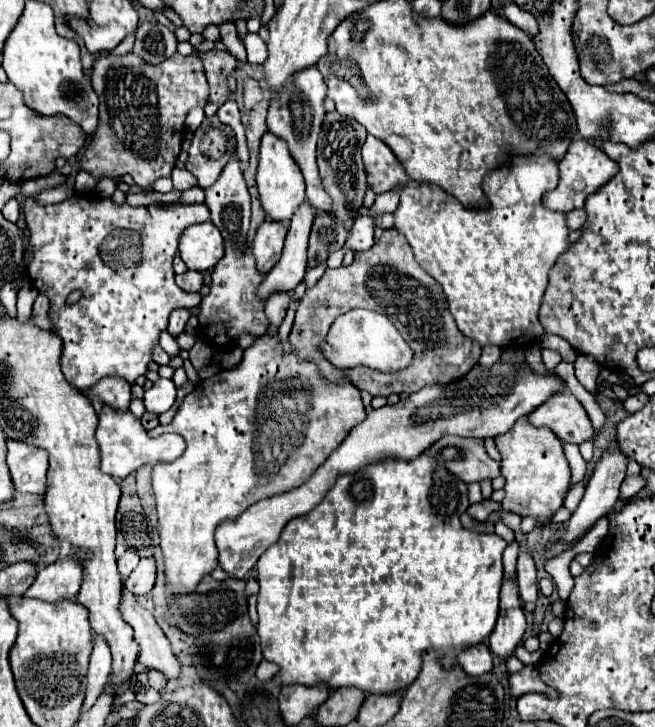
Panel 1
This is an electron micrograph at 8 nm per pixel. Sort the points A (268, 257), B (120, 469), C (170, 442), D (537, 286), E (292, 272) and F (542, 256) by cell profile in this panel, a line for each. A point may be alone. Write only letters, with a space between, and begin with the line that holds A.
A
B C
D F
E

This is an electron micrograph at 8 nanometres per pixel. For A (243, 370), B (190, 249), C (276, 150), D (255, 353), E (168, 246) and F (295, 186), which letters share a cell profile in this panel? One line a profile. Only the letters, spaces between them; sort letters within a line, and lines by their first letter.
A D
B
C F
E

